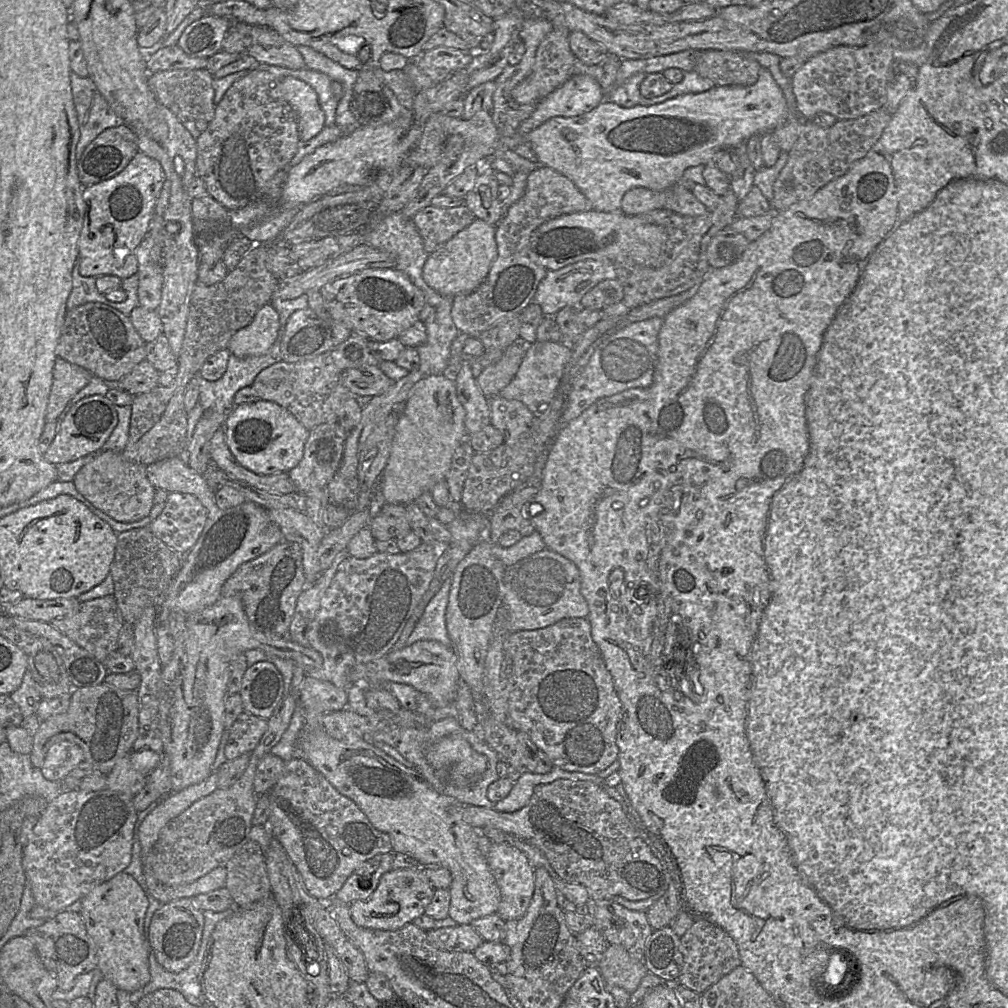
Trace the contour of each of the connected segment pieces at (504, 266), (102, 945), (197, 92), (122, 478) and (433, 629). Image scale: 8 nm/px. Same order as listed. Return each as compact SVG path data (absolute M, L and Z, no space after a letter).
M544 165L530 172L523 196L506 209L496 225L497 257L487 277L475 290L453 297L451 316L460 333L479 337L483 331L519 316L533 302L538 286L548 271L529 257L532 232L558 216L591 209L590 200L565 175Z
M125 872L97 885L81 899L79 913L97 948L97 968L103 978L110 980L117 989L134 992L150 981L150 946L144 934L144 919L149 904L146 889Z
M180 69L167 70L149 75L148 85L158 102L168 108L181 122L188 120L204 120L210 123L214 119L216 105L214 104L215 91L213 88L214 74L207 69Z
M102 451L77 472L73 483L84 498L112 519L135 522L147 517L154 505L156 488L147 477L146 467L125 460L121 452Z
M451 578L442 583L441 588L426 605L412 633L406 640L406 645L420 640L433 640L447 647L452 646L445 620L450 588Z

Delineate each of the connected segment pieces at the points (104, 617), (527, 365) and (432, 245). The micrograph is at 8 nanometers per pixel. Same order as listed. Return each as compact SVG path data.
M107 595L82 602L72 616L55 618L51 621L51 624L77 645L103 662L111 652L116 650L119 632L124 622L115 597Z
M536 341L528 345L517 373L498 395L508 400L522 402L536 418L547 415L557 395L564 370L571 357L572 350L562 343Z
M432 204L419 210L412 218L428 254L469 226L476 217L462 204L455 207L436 207Z

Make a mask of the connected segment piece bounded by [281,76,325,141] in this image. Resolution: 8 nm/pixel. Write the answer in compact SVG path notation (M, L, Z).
M291 76L283 77L281 84L286 100L297 115L300 140L312 139L325 127L325 113L315 89Z

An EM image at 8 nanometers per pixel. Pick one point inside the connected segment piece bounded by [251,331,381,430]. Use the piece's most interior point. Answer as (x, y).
(312, 390)

